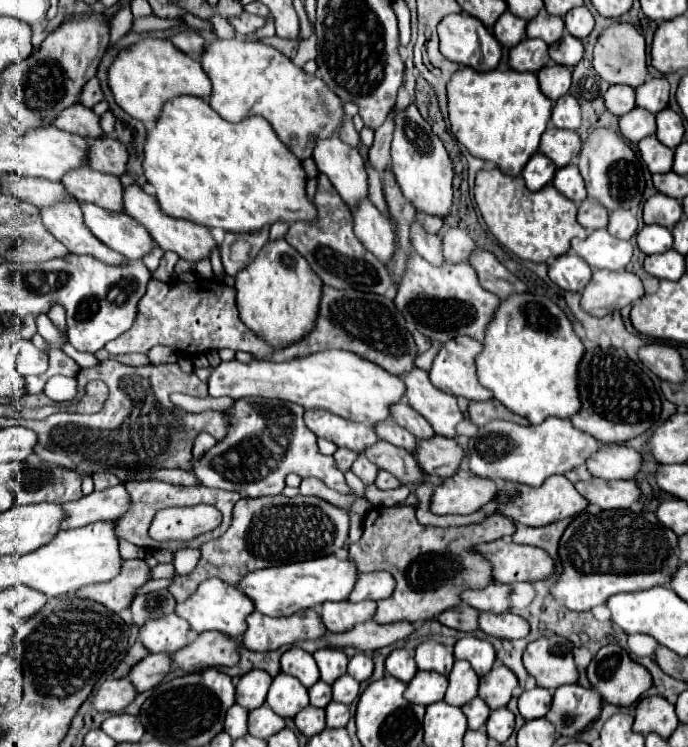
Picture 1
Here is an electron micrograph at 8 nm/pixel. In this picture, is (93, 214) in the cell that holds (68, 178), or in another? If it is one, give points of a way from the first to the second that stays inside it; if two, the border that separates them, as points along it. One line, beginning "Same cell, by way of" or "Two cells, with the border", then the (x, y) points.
Two cells, with the border (80, 202), (94, 203), (95, 205), (100, 205), (105, 209), (109, 209), (109, 211), (123, 212)

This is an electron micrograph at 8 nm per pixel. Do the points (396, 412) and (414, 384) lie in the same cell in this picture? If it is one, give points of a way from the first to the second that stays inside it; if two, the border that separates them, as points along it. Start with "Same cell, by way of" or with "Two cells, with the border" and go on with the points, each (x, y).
Two cells, with the border (403, 399), (406, 400), (406, 402), (417, 413), (420, 413), (429, 422), (429, 425), (433, 428), (433, 431), (435, 431), (436, 434)

